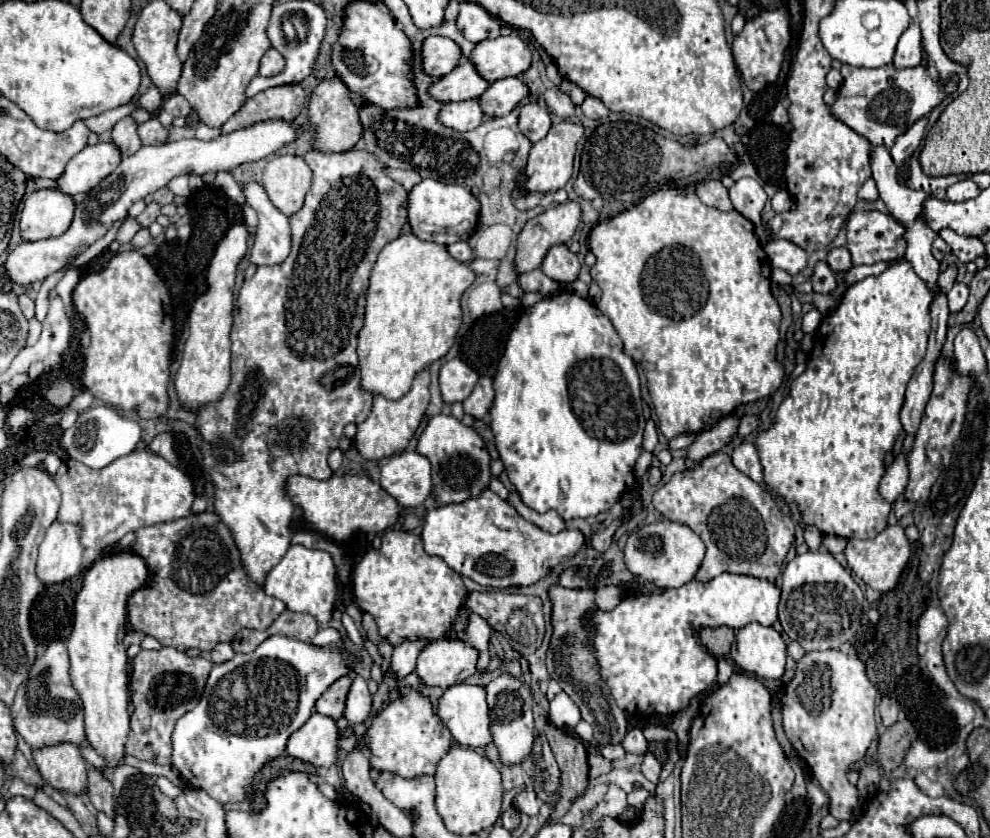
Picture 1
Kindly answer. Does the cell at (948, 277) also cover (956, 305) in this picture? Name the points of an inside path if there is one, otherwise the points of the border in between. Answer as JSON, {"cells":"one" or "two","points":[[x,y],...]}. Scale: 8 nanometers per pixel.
{"cells":"two","points":[[946,293],[949,292],[949,290],[951,290],[951,288],[954,286],[954,283],[956,282]]}

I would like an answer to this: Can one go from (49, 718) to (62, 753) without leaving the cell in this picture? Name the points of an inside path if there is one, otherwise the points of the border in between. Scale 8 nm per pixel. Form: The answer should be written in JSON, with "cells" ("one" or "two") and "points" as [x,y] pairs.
{"cells":"two","points":[[33,751],[40,750],[41,748],[46,748],[47,746],[56,746],[57,744],[62,743],[76,744],[79,747]]}

